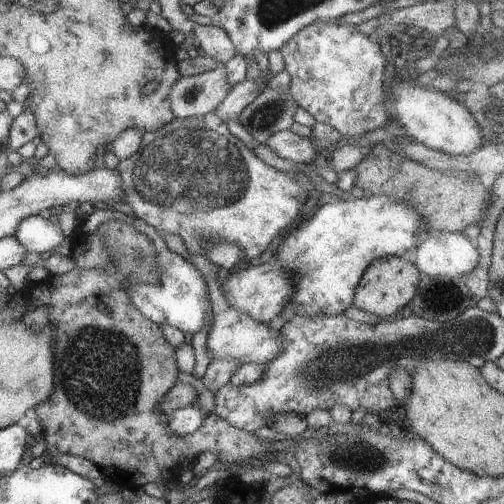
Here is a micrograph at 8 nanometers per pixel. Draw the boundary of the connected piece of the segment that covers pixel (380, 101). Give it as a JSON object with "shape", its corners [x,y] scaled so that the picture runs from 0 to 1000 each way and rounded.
{"shape":[[[661,40],[625,42],[575,75],[575,81],[558,93],[558,101],[567,123],[565,139],[579,157],[569,179],[583,200],[611,220],[629,244],[653,248],[683,274],[706,274],[760,256],[770,230],[778,228],[802,254],[810,274],[879,306],[927,310],[960,288],[960,268],[942,230],[917,204],[905,202],[877,181],[831,171],[817,157],[794,157],[786,149],[772,175],[774,183],[766,183],[762,143],[768,123],[758,95],[734,71],[714,65],[708,54],[690,46],[669,48]]]}

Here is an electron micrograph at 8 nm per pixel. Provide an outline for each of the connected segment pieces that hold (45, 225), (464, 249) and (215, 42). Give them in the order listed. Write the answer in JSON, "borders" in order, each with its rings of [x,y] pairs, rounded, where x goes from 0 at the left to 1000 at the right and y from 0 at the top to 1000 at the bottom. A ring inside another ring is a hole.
{"borders":[[[[65,427],[52,433],[32,456],[30,472],[50,490],[56,502],[75,502],[83,508],[97,506],[115,488],[137,482],[117,448],[83,429]]],[[[869,458],[853,462],[845,478],[829,484],[821,526],[845,548],[901,554],[935,542],[958,506],[915,460]]],[[[387,48],[381,63],[385,77],[393,77],[397,95],[411,111],[429,115],[440,129],[482,103],[464,91],[458,73],[440,56]]]]}

